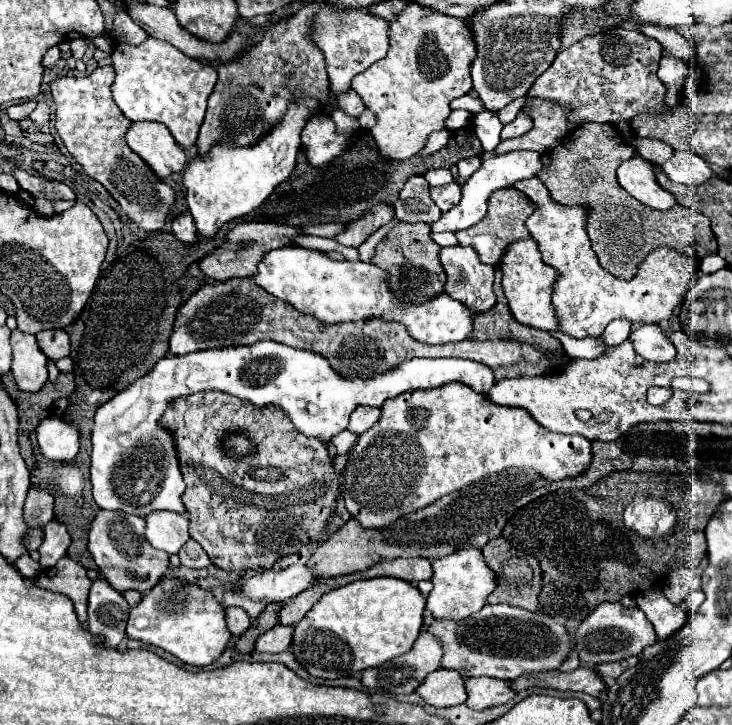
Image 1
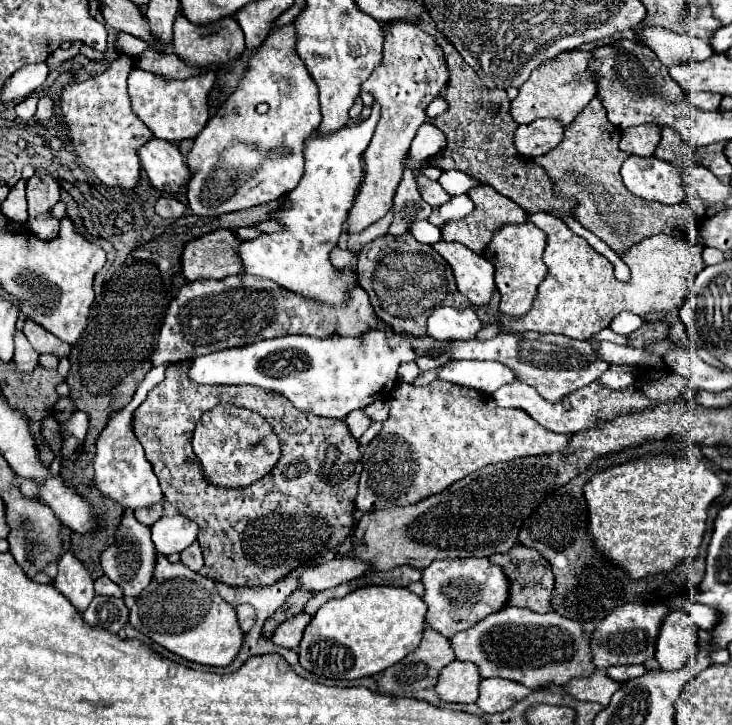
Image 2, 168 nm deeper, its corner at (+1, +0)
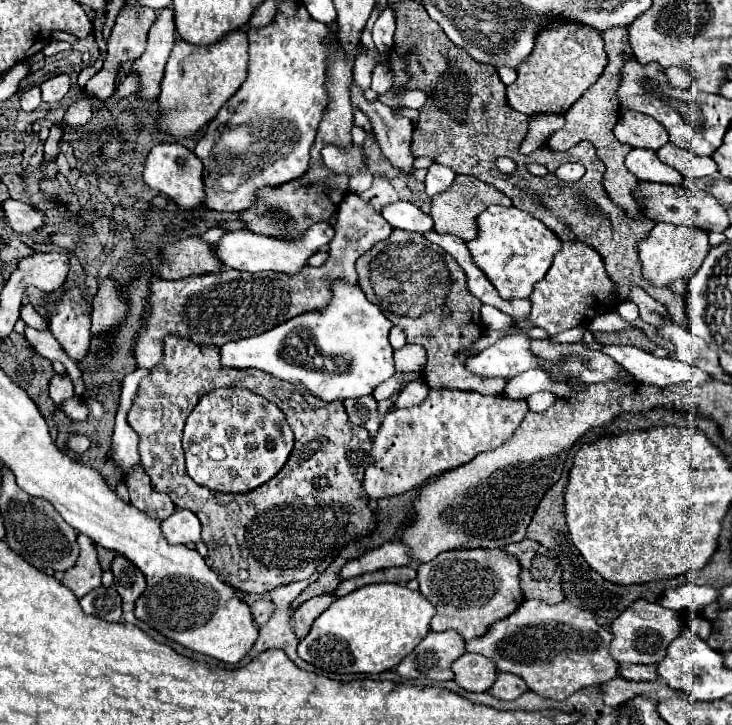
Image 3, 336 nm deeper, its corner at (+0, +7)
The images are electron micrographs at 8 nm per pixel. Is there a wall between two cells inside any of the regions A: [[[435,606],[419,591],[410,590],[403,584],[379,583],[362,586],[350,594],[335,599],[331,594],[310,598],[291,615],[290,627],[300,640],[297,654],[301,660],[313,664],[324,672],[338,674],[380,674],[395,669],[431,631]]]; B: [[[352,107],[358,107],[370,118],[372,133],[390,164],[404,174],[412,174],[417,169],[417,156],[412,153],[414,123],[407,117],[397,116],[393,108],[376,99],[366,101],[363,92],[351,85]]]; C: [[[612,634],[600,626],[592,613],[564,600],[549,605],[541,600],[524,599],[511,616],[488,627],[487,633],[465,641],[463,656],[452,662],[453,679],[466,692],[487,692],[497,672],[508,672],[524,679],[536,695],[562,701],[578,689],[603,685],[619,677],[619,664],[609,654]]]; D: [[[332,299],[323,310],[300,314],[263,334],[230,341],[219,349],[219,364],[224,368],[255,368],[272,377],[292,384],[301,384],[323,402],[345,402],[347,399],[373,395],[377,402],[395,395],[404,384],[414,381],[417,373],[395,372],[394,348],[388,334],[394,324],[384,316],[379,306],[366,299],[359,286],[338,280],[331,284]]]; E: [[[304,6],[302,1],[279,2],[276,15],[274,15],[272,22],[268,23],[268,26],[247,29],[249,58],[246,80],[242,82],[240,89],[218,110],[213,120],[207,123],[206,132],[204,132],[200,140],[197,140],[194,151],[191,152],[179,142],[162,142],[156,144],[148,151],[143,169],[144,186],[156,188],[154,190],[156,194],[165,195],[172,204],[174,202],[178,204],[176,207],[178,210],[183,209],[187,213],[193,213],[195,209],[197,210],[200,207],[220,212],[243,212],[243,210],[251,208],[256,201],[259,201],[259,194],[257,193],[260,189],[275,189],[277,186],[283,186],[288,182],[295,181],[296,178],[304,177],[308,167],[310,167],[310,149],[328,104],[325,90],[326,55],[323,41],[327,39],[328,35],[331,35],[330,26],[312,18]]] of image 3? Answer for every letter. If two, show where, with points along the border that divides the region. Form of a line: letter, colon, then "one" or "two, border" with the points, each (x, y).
A: two, border (335, 599), (311, 624), (307, 634), (300, 640)
B: one
C: two, border (466, 653), (482, 653), (494, 663), (498, 671)
D: two, border (395, 372), (384, 380), (372, 392), (373, 394)
E: two, border (193, 151), (202, 164), (201, 177), (204, 195), (200, 202), (201, 206)

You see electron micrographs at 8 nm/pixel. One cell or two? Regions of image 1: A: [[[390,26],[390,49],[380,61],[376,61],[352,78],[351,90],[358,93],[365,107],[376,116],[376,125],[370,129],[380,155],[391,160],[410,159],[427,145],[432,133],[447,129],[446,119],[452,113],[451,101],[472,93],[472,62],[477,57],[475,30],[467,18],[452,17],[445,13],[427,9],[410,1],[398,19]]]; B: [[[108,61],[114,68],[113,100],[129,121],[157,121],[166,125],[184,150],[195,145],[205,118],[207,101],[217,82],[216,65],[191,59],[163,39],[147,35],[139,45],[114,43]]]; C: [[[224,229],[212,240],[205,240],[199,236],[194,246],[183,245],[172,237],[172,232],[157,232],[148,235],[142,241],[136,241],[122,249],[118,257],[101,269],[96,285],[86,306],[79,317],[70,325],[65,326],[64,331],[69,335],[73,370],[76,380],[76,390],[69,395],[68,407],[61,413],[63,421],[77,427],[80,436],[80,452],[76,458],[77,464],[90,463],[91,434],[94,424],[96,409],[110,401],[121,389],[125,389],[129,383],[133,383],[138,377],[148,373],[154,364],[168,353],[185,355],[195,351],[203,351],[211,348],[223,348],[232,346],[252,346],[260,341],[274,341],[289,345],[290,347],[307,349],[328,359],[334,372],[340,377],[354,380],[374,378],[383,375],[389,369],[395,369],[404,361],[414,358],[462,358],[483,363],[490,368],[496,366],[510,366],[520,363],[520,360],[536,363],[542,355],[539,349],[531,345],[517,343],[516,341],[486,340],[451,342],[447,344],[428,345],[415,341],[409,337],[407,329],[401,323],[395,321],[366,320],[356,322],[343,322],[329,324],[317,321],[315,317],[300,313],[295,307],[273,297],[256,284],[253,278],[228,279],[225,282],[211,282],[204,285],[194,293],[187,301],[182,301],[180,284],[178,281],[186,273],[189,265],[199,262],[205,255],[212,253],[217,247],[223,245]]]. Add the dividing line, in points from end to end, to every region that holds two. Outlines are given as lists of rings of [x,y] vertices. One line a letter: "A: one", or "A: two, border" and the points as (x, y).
A: one
B: one
C: two, border (183, 302), (177, 309), (171, 335), (168, 339), (169, 352)

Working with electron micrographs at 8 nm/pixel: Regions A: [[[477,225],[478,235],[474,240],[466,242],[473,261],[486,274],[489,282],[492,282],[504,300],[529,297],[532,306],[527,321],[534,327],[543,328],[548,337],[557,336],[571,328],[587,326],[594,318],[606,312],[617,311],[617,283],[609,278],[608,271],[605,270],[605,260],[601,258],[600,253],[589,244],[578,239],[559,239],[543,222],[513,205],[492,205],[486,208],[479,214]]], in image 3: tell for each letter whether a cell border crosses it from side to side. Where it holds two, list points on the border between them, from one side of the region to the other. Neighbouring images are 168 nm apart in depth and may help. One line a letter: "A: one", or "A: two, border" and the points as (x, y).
A: two, border (561, 239), (559, 249), (553, 256), (547, 272), (533, 286), (529, 297)

